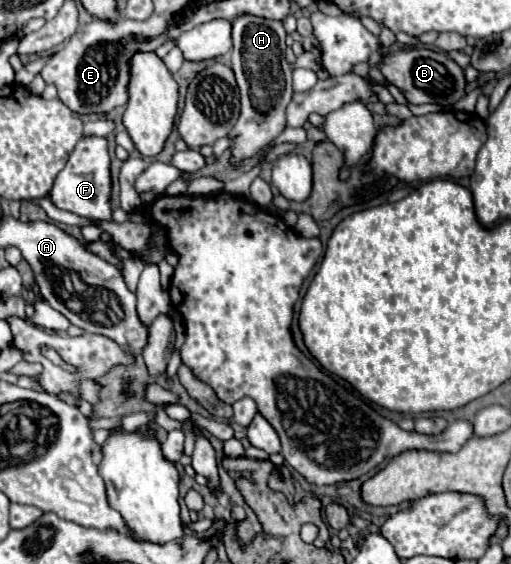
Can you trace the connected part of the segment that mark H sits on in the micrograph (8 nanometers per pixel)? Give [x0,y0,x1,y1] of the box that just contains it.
[229,16,293,162]

